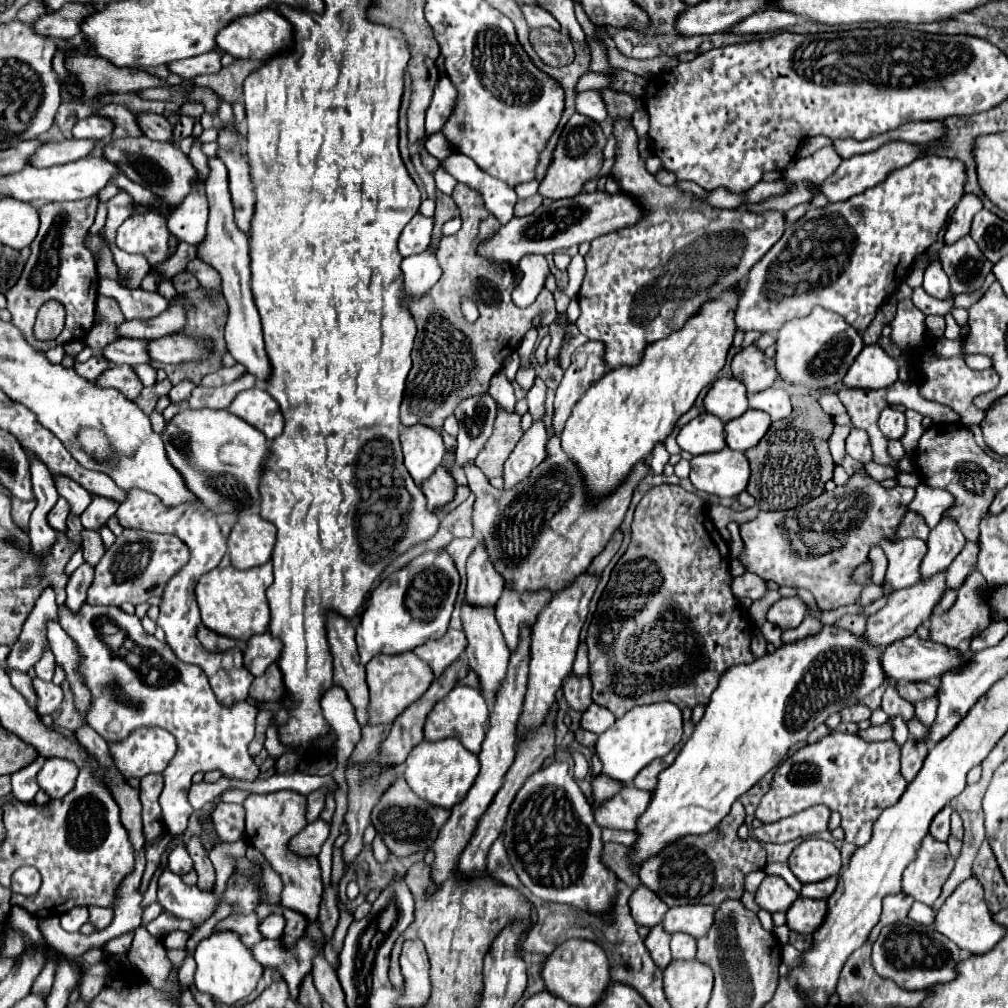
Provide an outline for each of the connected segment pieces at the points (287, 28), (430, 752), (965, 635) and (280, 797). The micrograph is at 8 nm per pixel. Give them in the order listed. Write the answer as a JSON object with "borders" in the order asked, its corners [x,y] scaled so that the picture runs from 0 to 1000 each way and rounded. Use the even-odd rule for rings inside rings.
{"borders":[[[[262,7],[256,13],[236,17],[234,21],[230,21],[222,29],[218,29],[214,33],[214,45],[220,47],[224,53],[228,53],[234,59],[262,61],[262,59],[290,47],[290,25],[276,11]]],[[[444,731],[440,735],[419,735],[415,737],[405,753],[403,753],[403,763],[401,763],[401,771],[407,779],[407,783],[421,795],[448,803],[452,797],[456,797],[464,783],[470,779],[472,769],[476,765],[476,757],[474,757],[474,749],[464,747],[464,743],[460,743],[460,739],[456,739],[456,735],[452,735],[450,731]]],[[[966,566],[958,578],[950,584],[950,594],[948,598],[938,606],[938,608],[933,608],[933,610],[925,610],[923,616],[923,634],[933,638],[933,640],[940,640],[942,644],[952,644],[952,648],[960,648],[962,646],[962,636],[964,632],[968,632],[972,628],[972,624],[978,624],[982,618],[984,618],[984,608],[982,608],[982,602],[980,598],[974,594],[974,586],[978,584],[976,582],[976,572],[972,566]]],[[[274,785],[266,789],[246,789],[242,795],[244,801],[244,832],[248,838],[258,842],[262,850],[270,856],[272,864],[280,870],[282,882],[278,888],[278,898],[290,904],[296,904],[304,912],[304,920],[315,912],[317,890],[319,890],[319,872],[317,858],[313,850],[294,850],[286,842],[286,834],[306,818],[304,814],[304,791],[294,785]]]]}

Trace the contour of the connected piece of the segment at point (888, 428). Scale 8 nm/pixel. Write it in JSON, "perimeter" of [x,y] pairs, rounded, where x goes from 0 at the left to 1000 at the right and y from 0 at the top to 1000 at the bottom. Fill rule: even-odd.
{"perimeter":[[[879,404],[875,410],[873,410],[873,418],[871,418],[871,424],[873,428],[881,434],[881,436],[893,436],[899,428],[899,414],[895,408],[891,406],[885,406],[885,404]]]}

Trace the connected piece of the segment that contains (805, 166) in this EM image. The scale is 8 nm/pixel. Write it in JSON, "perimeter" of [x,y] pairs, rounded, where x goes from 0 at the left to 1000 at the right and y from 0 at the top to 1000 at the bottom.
{"perimeter":[[[815,146],[808,154],[786,160],[776,172],[782,180],[802,180],[806,184],[817,182],[831,166],[835,156],[827,150],[827,146]]]}

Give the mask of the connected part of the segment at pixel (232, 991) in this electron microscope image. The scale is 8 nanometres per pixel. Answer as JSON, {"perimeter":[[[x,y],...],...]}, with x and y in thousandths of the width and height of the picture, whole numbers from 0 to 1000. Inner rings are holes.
{"perimeter":[[[214,924],[208,930],[200,932],[194,939],[194,967],[192,977],[198,985],[206,985],[212,995],[232,997],[234,993],[246,989],[260,967],[258,955],[250,949],[248,941],[238,934],[238,930],[230,924]]]}

